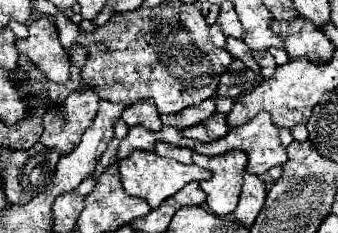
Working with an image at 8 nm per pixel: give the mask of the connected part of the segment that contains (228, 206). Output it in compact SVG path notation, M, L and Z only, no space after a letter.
M229 151L219 157L195 153L193 163L213 173L211 179L201 181L201 189L207 193L207 209L215 215L233 213L241 193L247 155L243 151Z

